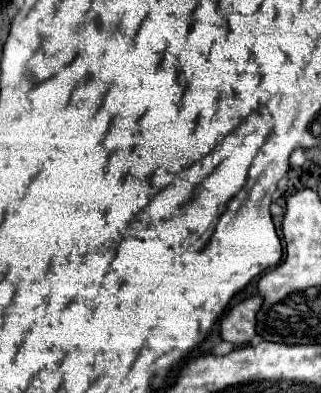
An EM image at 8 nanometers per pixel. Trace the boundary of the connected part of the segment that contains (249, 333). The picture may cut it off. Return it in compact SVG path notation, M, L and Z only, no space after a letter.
M260 296L246 298L232 306L222 318L220 318L220 338L226 342L232 342L236 346L248 344L252 336L256 334L256 312L262 304Z

